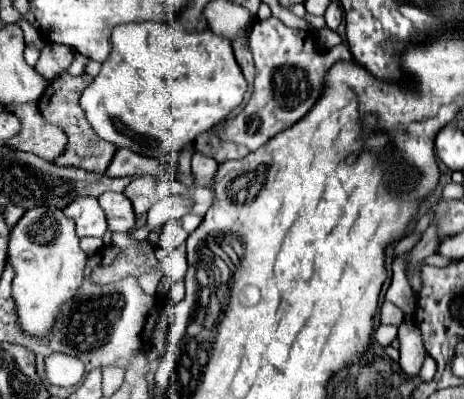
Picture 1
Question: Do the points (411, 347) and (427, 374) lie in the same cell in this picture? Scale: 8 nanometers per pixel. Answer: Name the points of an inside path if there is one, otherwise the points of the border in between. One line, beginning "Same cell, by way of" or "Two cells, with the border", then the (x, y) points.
Two cells, with the border (417, 377), (418, 372), (420, 372), (420, 370), (422, 369), (424, 358), (427, 355)

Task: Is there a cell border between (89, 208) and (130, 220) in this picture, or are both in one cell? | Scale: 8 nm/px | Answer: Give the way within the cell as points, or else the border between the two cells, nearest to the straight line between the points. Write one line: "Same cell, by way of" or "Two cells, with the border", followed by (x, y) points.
Two cells, with the border (98, 197), (100, 206), (102, 207), (104, 214), (106, 215), (107, 225), (109, 229)

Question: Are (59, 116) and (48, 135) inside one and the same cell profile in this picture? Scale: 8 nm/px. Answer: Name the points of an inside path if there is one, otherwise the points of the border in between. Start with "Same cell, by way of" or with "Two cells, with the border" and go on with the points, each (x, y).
Two cells, with the border (38, 101), (40, 112), (44, 115), (45, 121), (61, 128), (67, 136), (66, 151), (55, 163)

